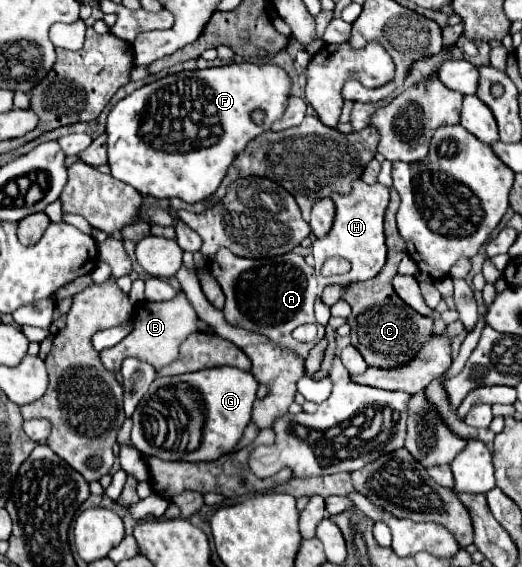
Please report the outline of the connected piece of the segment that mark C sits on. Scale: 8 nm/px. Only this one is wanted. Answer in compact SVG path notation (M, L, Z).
M391 187L391 201L385 213L385 237L386 245L389 247L385 267L375 279L363 283L347 283L341 295L341 299L345 299L351 305L351 315L347 319L351 327L351 345L361 351L365 363L371 367L397 367L411 361L419 351L419 347L433 333L431 317L423 317L417 311L411 311L411 307L407 307L407 303L403 303L391 287L391 279L397 275L397 265L407 255L403 237L399 235L395 223L397 207L399 207L399 193Z

